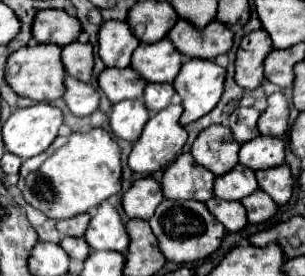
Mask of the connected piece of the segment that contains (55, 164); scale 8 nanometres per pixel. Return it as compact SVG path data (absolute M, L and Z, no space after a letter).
M91 128L85 134L73 132L71 136L57 136L49 150L23 162L19 190L25 200L47 214L49 218L63 220L83 212L91 212L103 200L121 190L121 148L105 128Z

